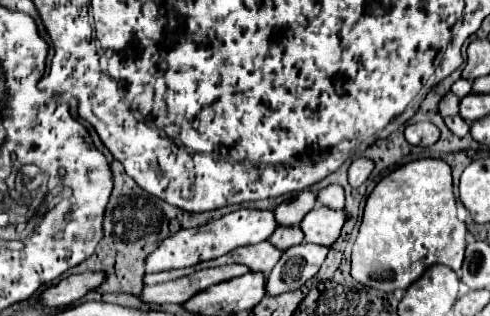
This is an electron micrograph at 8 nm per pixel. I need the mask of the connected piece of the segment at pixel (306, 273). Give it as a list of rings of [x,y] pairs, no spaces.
[[[307,242],[285,250],[277,266],[267,274],[267,284],[265,284],[267,294],[275,296],[301,288],[301,284],[305,284],[309,278],[313,278],[319,272],[327,254],[329,254],[327,246],[307,244]]]

